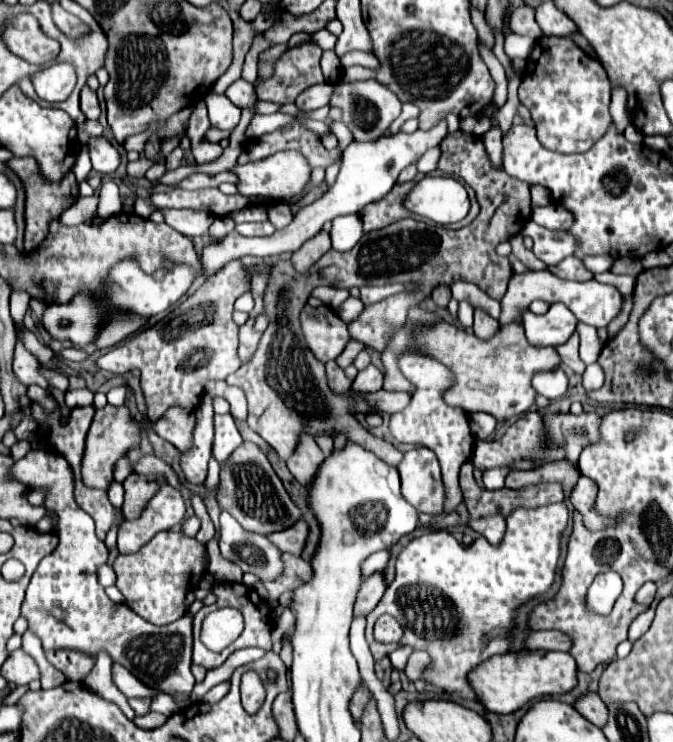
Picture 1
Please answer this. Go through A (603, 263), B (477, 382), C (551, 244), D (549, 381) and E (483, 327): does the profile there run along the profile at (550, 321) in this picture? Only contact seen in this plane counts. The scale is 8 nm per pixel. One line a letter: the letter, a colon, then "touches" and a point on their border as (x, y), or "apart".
A: apart
B: touches (533, 344)
C: apart
D: apart
E: apart

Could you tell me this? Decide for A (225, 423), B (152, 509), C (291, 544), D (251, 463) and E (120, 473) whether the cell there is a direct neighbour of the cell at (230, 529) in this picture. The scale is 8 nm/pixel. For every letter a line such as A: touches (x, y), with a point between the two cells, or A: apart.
A: apart
B: apart
C: touches (273, 543)
D: touches (241, 524)
E: apart

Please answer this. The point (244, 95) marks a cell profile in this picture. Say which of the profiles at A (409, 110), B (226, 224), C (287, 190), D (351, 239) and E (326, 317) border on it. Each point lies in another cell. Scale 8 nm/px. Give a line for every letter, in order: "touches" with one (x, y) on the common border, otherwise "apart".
A: apart
B: apart
C: apart
D: apart
E: apart

